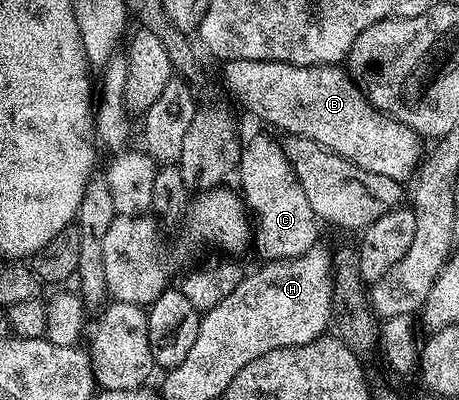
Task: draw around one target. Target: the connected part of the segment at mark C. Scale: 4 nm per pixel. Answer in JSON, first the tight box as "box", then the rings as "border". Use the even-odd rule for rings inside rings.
{"box":[236,137,319,262],"border":[[[254,137],[244,145],[238,161],[236,178],[242,184],[240,188],[244,204],[252,217],[252,249],[263,258],[263,262],[288,261],[291,257],[304,255],[319,244],[318,216],[312,211],[312,203],[308,203],[308,195],[304,195],[304,187],[300,187],[300,179],[296,179],[296,171],[288,163],[281,144],[270,137]]]}

